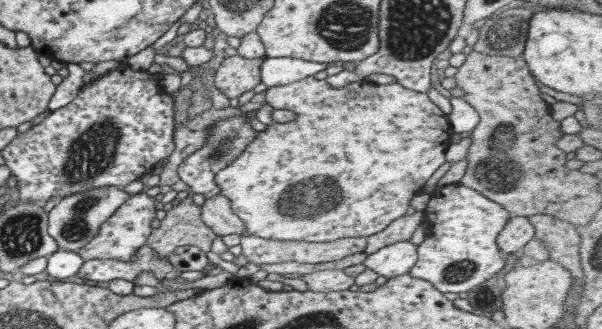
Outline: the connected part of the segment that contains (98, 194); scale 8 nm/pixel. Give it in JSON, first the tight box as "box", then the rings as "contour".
{"box":[48,186,131,251],"contour":[[[105,186],[60,198],[58,204],[48,213],[48,233],[57,240],[60,250],[77,251],[88,244],[94,236],[98,236],[100,225],[131,196],[124,191],[124,188]]]}

